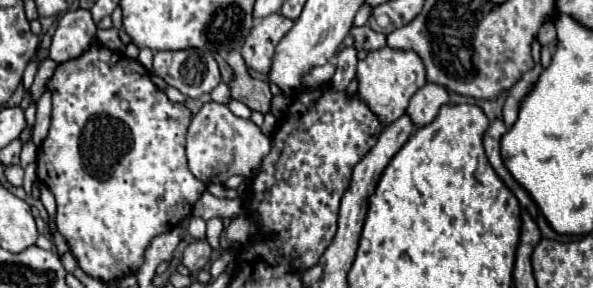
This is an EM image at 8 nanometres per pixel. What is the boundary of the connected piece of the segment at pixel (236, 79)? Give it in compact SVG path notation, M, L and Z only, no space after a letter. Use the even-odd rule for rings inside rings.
M232 50L228 54L226 62L230 64L230 68L234 72L228 82L230 96L244 102L250 110L258 110L258 112L266 114L270 108L270 98L272 98L268 82L250 76L246 62L242 60L242 54L238 50Z

